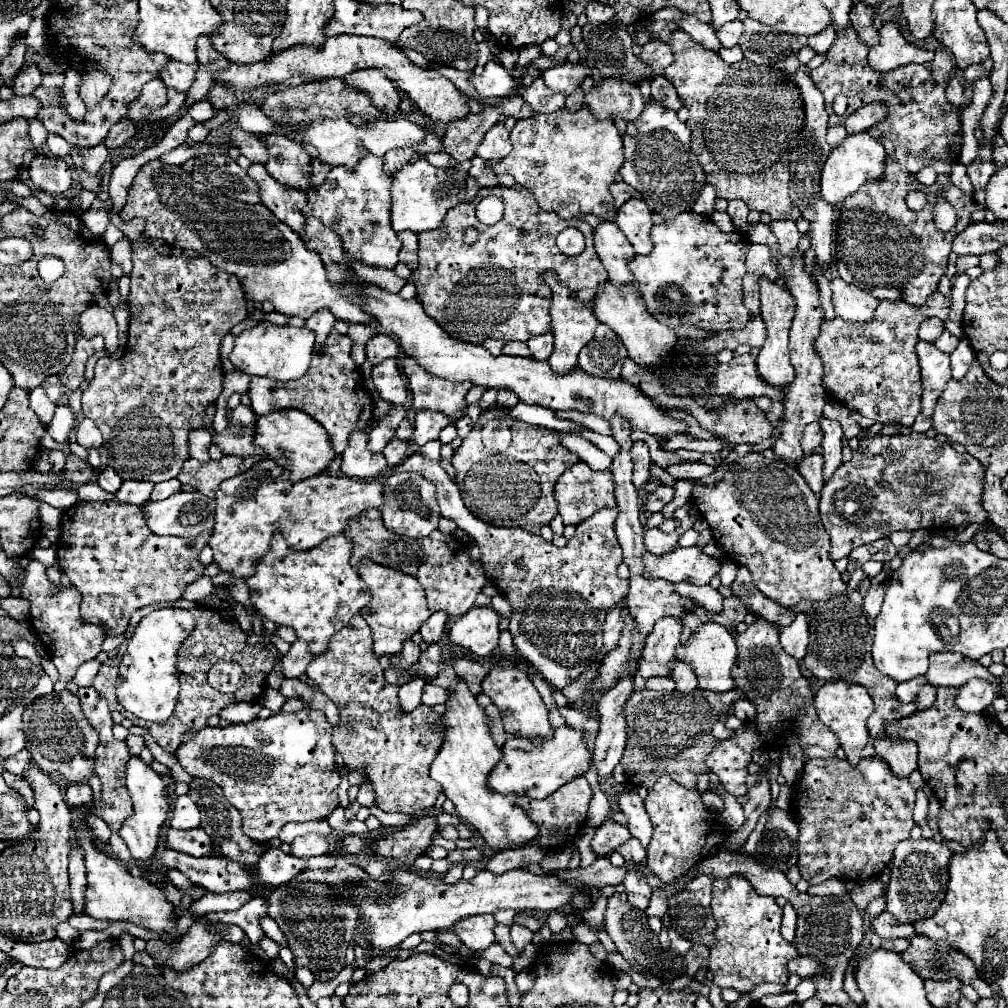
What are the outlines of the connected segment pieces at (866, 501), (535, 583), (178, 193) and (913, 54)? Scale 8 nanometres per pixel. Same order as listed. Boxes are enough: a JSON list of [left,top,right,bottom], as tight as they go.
[[820,433,988,559],[388,451,628,689],[120,159,374,325],[868,23,934,73]]

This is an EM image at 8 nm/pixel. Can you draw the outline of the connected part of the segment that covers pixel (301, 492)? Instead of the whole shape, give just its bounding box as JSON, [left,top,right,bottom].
[208,459,384,579]

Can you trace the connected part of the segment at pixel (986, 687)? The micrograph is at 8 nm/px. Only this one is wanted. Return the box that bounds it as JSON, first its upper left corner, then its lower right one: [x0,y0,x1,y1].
[956,679,996,713]

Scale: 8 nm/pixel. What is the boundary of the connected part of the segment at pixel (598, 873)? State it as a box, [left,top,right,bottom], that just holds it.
[544,857,636,887]

